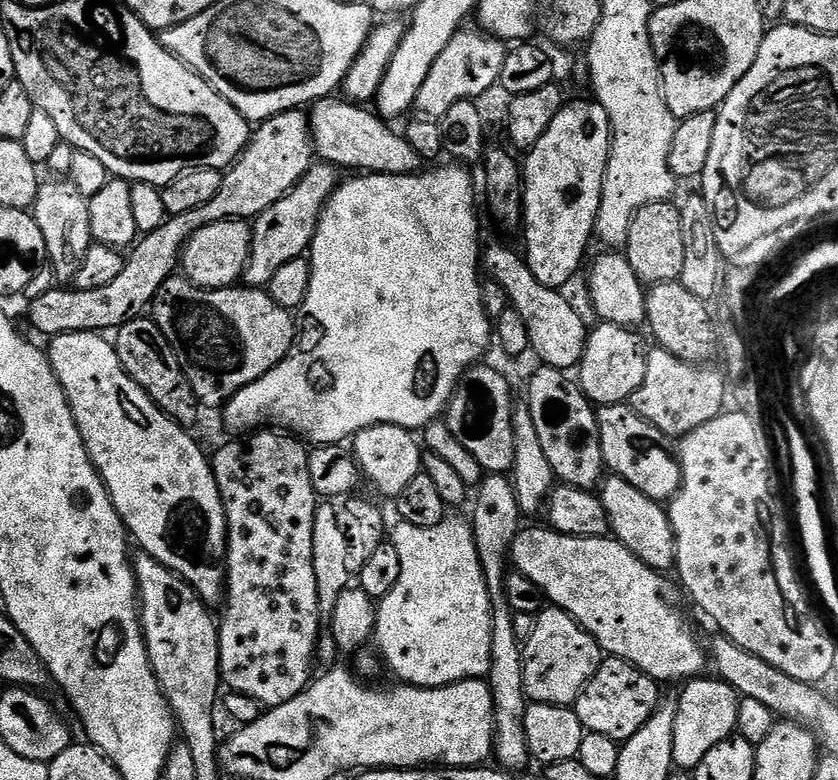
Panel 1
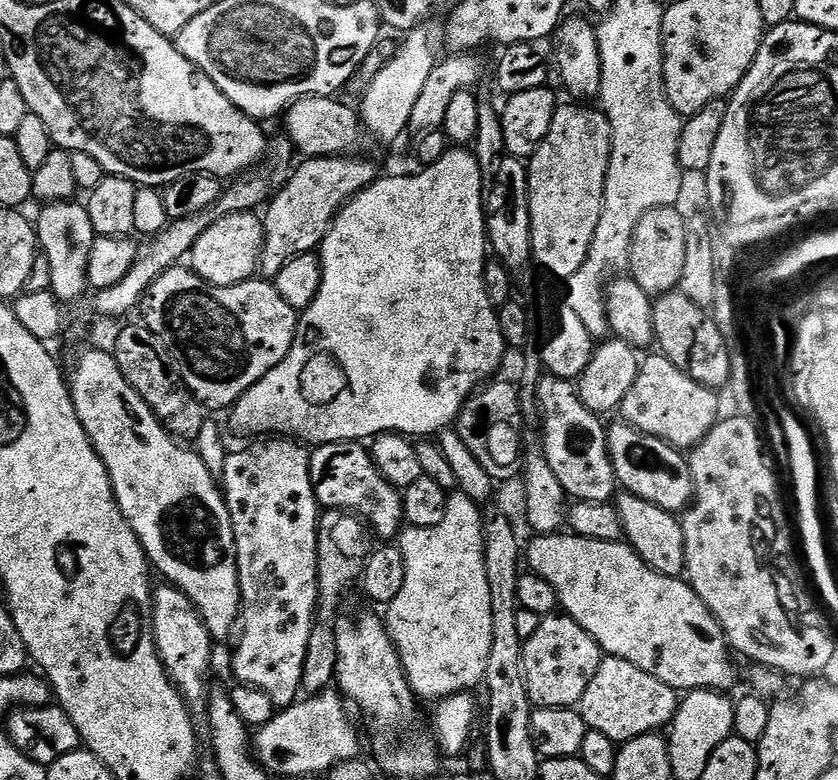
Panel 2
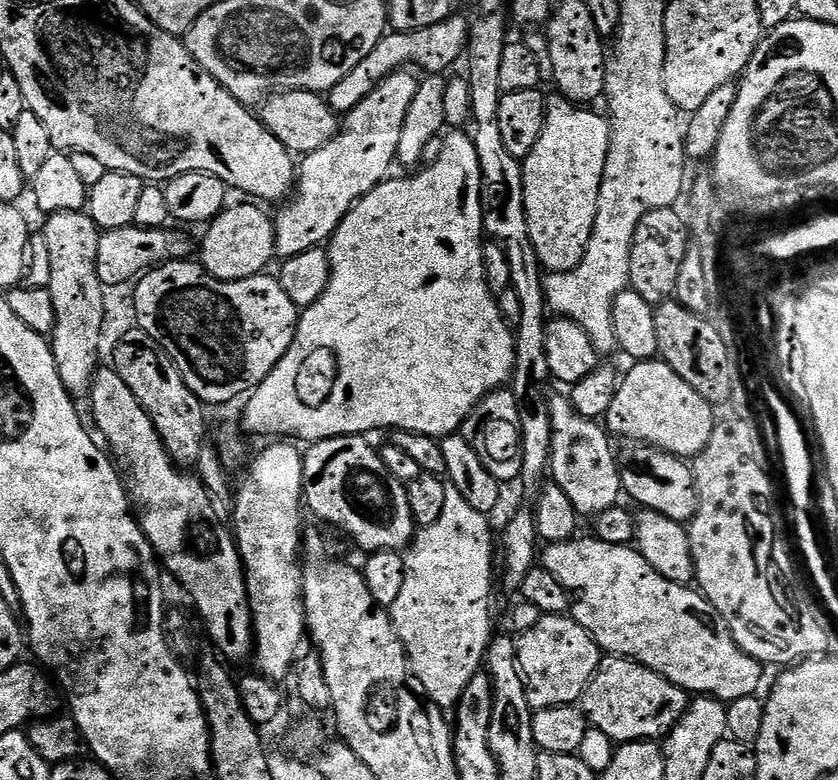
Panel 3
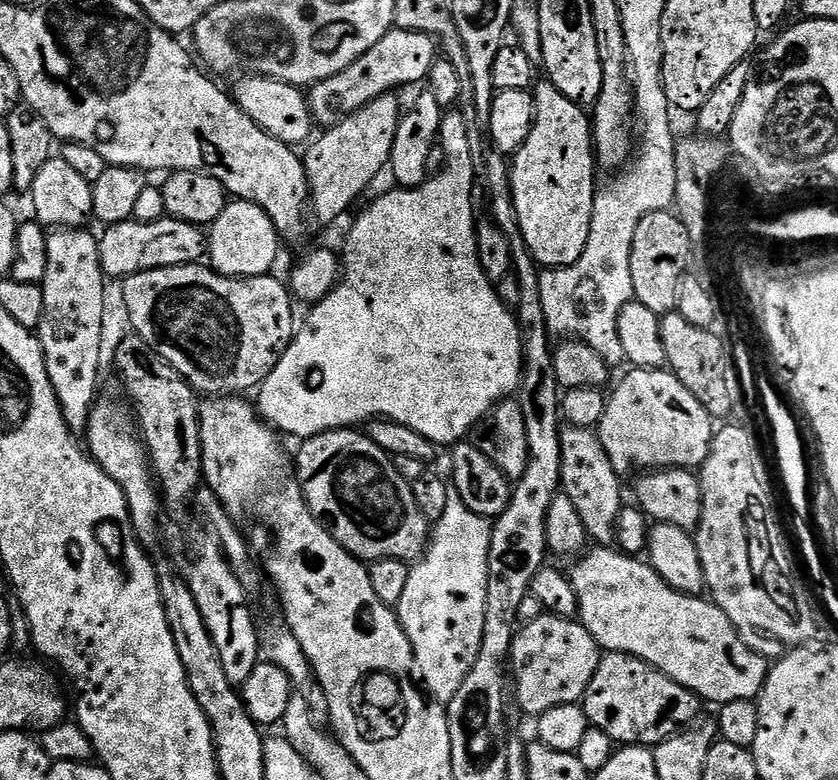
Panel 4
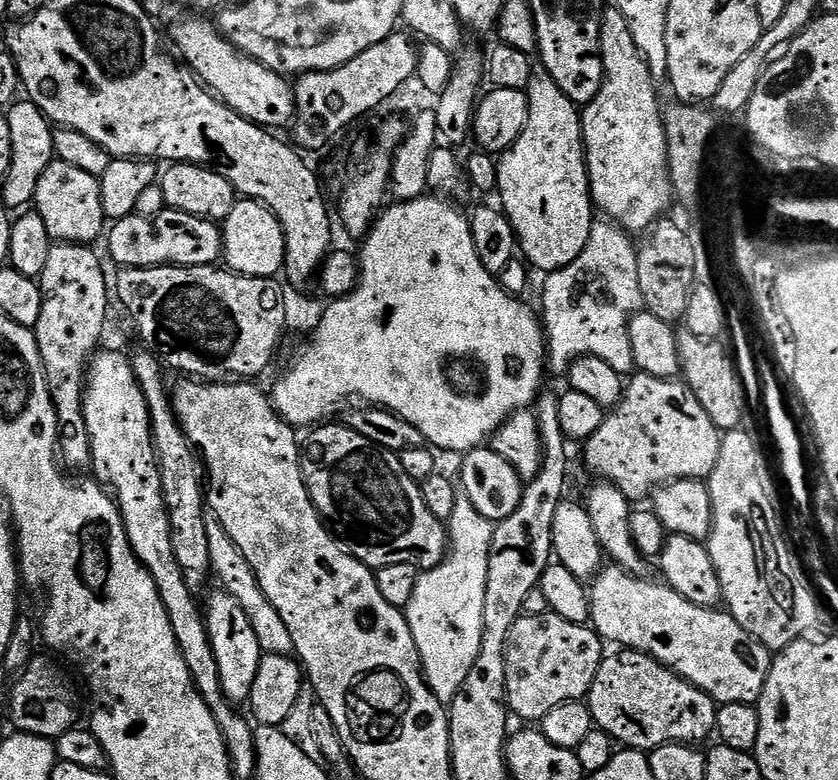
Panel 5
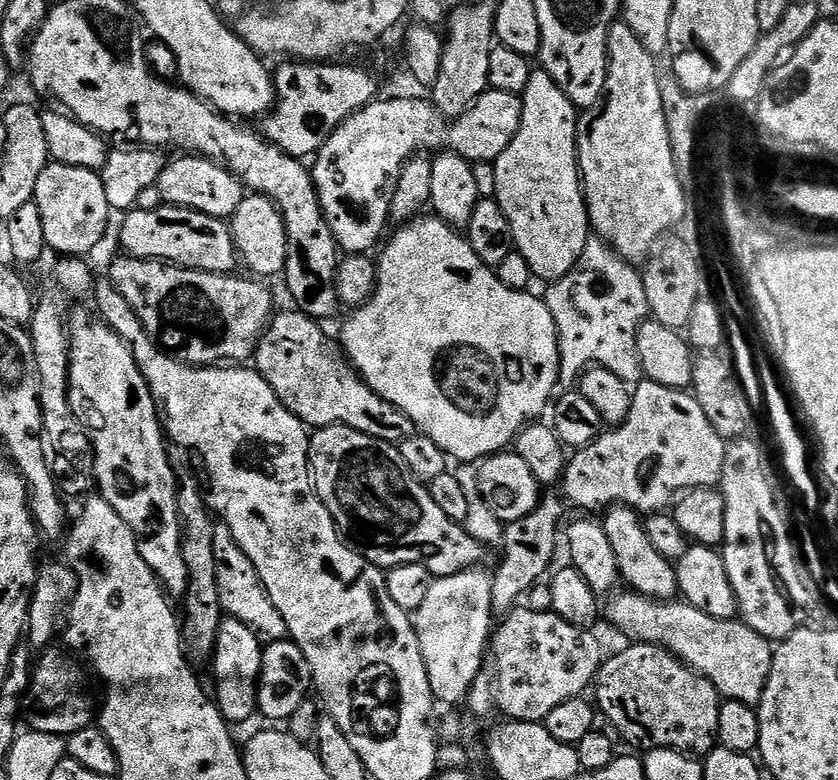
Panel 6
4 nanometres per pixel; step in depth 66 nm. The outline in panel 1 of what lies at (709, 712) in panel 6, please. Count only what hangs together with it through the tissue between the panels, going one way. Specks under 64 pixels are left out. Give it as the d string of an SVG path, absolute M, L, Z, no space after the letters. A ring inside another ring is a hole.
M604 658L601 659L600 668L594 678L590 678L590 682L580 692L574 710L585 732L606 734L606 738L623 742L638 734L638 730L642 730L642 726L650 722L650 718L662 703L660 688L657 681L630 662Z

